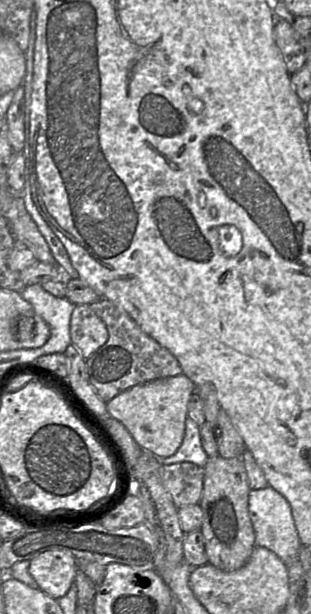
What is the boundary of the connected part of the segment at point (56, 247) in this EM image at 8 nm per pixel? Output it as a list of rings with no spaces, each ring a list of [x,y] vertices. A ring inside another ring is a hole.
[[[26,169],[25,186],[22,192],[24,197],[25,208],[27,212],[30,214],[35,224],[37,225],[41,234],[44,236],[51,250],[51,253],[55,259],[56,265],[60,268],[60,270],[67,279],[77,278],[78,273],[73,267],[63,243],[60,241],[60,239],[48,225],[46,220],[39,213],[33,201],[30,181],[27,178],[27,169]]]

